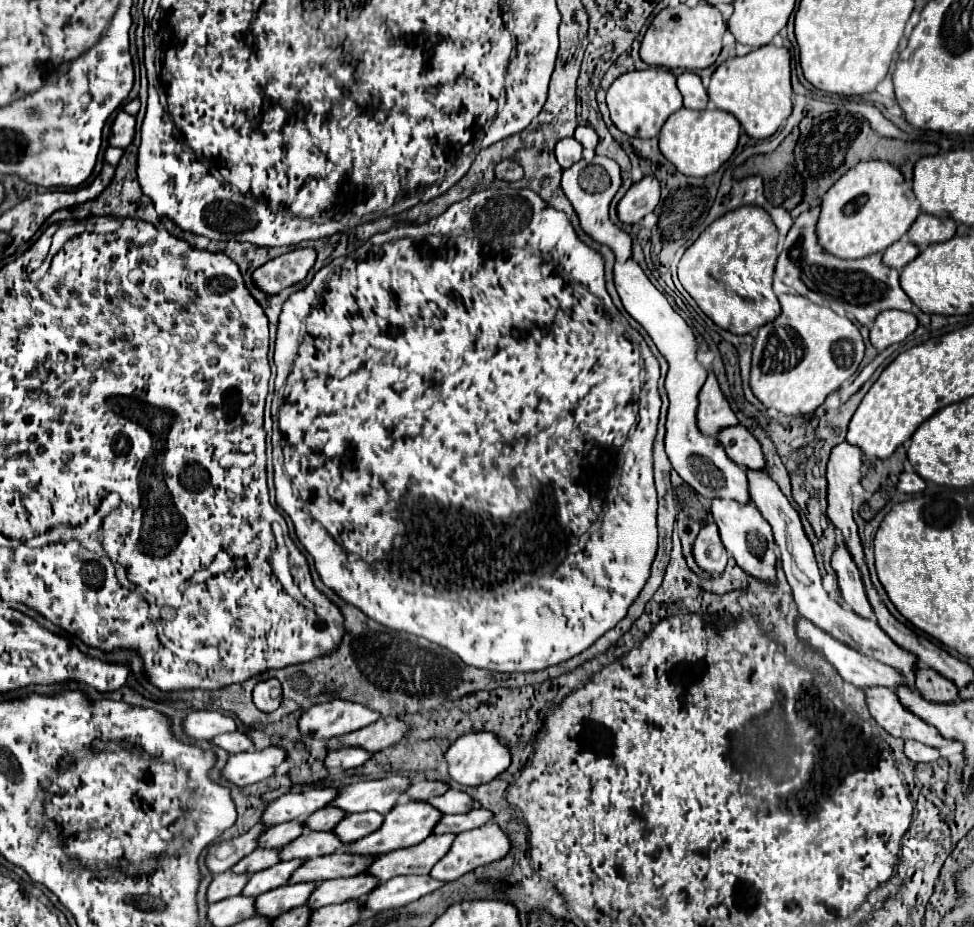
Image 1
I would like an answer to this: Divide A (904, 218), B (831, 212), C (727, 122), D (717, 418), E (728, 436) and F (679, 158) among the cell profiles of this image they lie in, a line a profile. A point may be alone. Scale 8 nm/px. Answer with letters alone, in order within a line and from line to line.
A B
C F
D
E

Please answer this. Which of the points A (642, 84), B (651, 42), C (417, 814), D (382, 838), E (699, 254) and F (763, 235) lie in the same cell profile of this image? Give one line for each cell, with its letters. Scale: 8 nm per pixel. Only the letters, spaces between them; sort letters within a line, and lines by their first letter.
A
B
C D
E F

